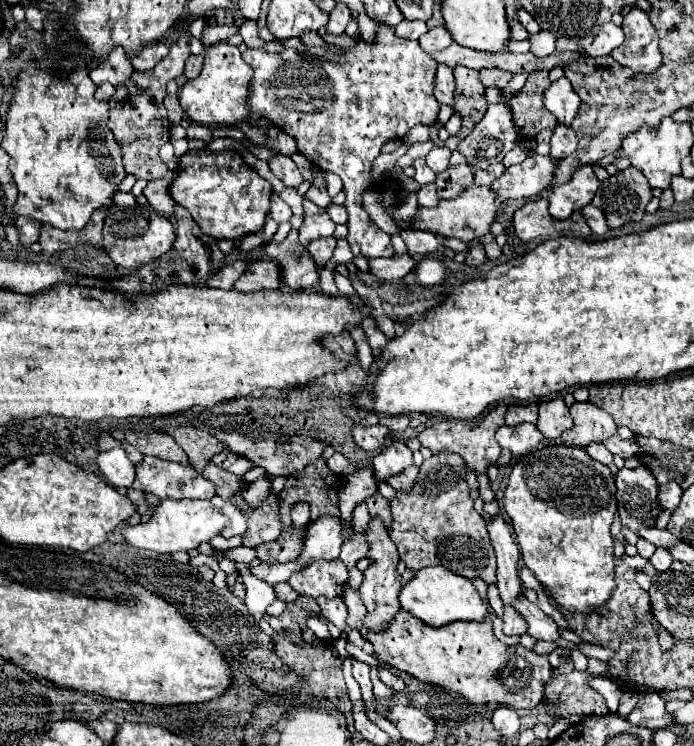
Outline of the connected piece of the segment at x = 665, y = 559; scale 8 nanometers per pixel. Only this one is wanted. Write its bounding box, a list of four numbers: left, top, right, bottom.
[650,548,672,572]

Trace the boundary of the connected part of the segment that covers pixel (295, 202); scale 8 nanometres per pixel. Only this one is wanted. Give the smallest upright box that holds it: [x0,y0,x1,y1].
[282,188,304,216]

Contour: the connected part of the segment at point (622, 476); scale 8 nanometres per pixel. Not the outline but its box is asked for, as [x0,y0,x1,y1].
[616,468,664,534]

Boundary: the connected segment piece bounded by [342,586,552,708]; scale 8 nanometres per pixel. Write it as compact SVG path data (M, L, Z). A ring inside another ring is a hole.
M346 586L342 594L348 606L348 626L358 628L366 640L374 644L374 652L380 662L394 666L420 682L450 688L462 694L470 704L504 704L512 708L534 708L544 698L544 686L550 678L552 666L546 656L540 656L522 646L502 644L494 632L492 622L482 620L478 624L448 624L446 628L426 628L420 620L408 612L398 612L386 632L372 632L362 626L366 608L356 590Z

